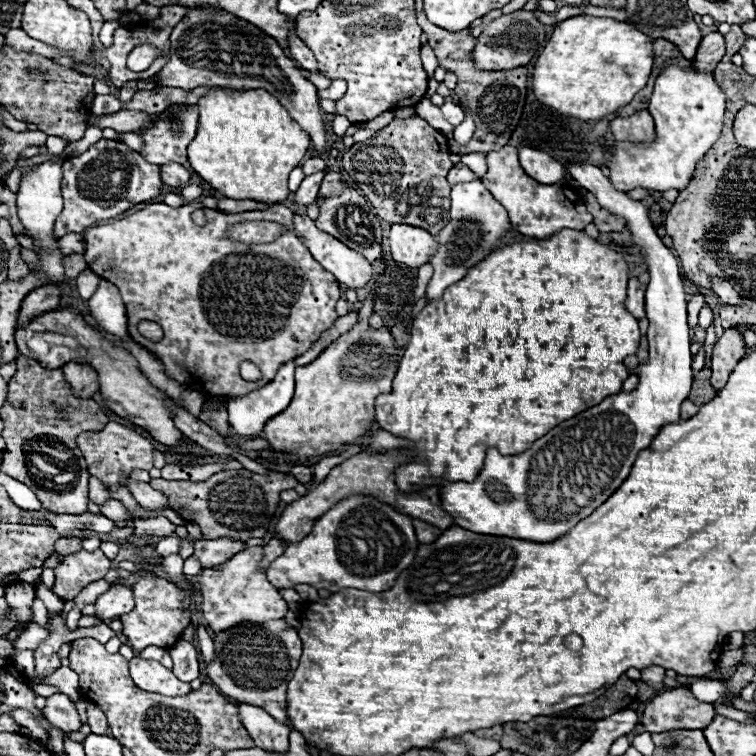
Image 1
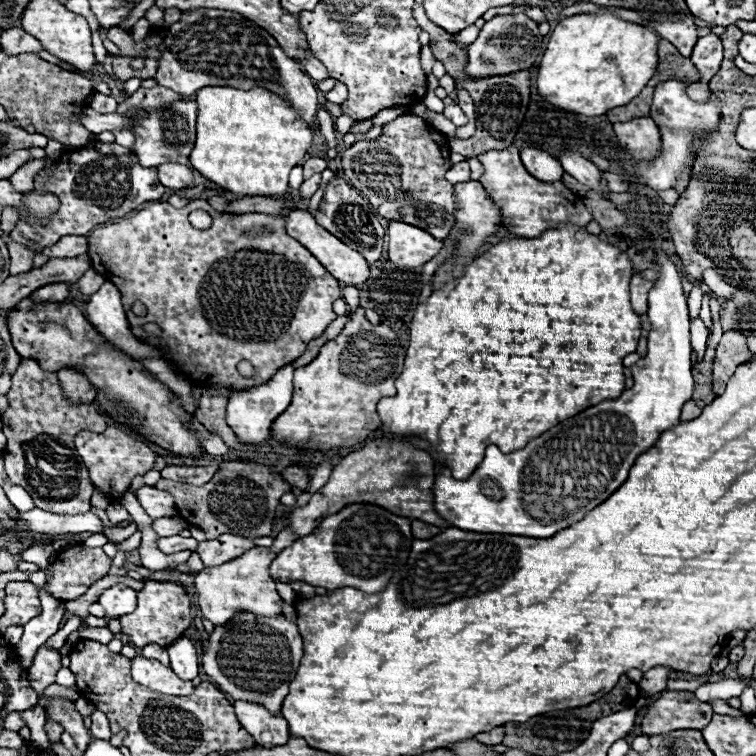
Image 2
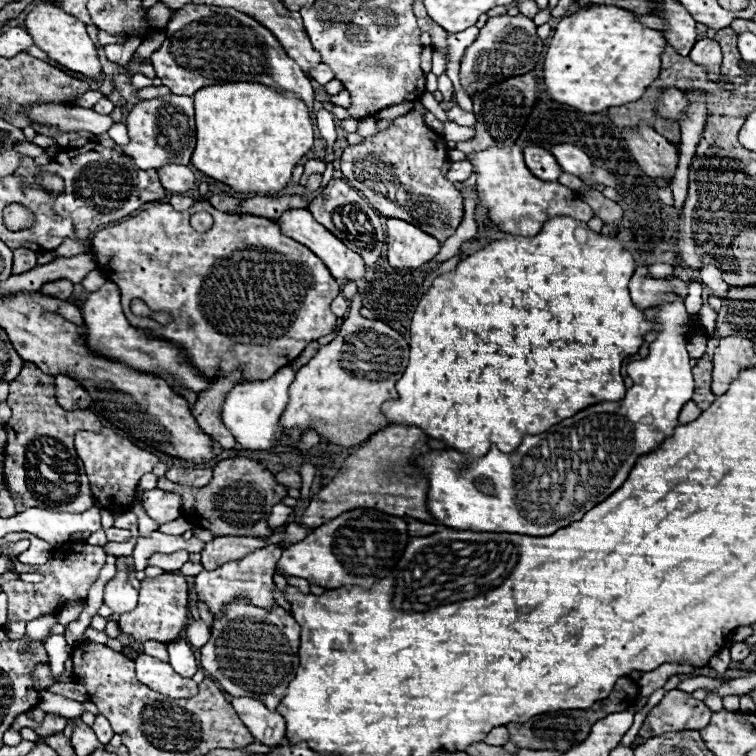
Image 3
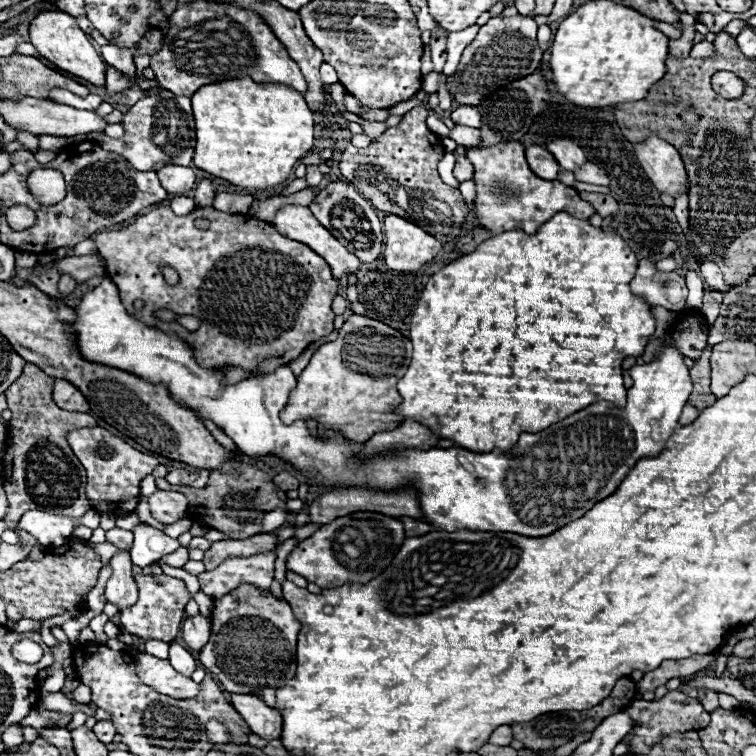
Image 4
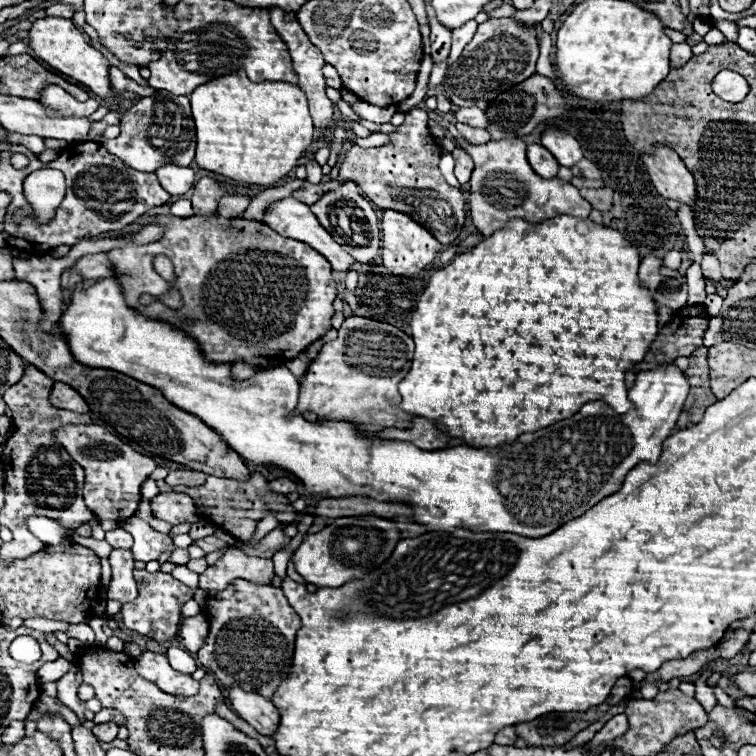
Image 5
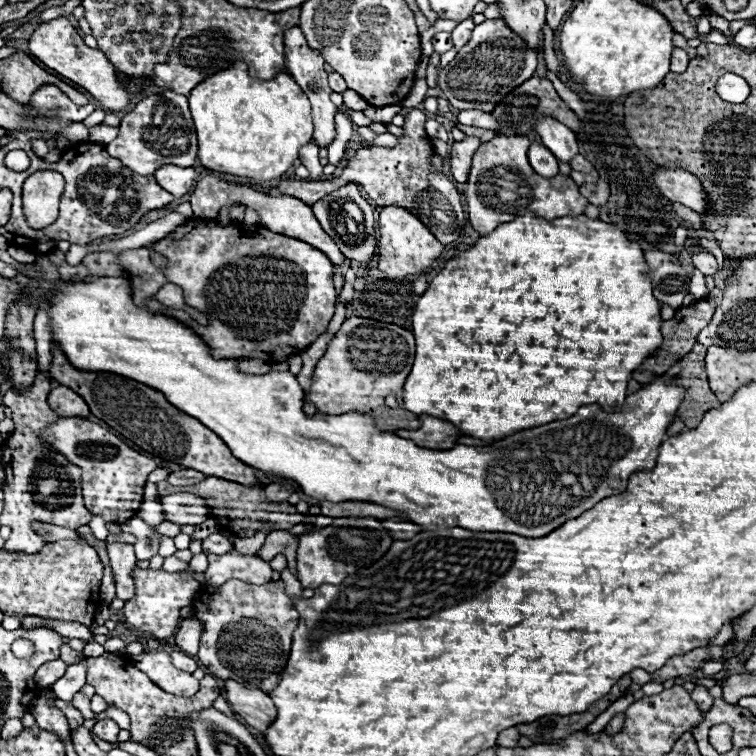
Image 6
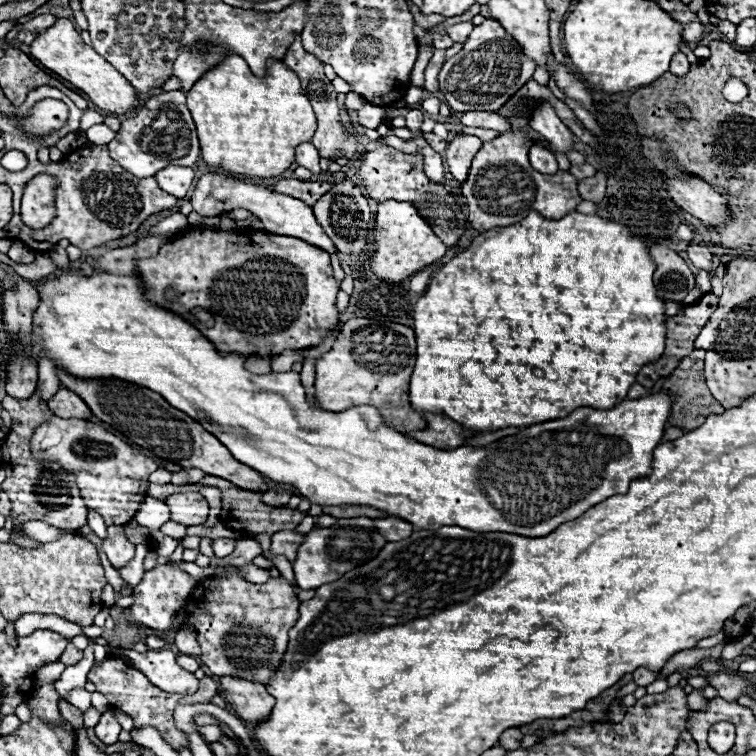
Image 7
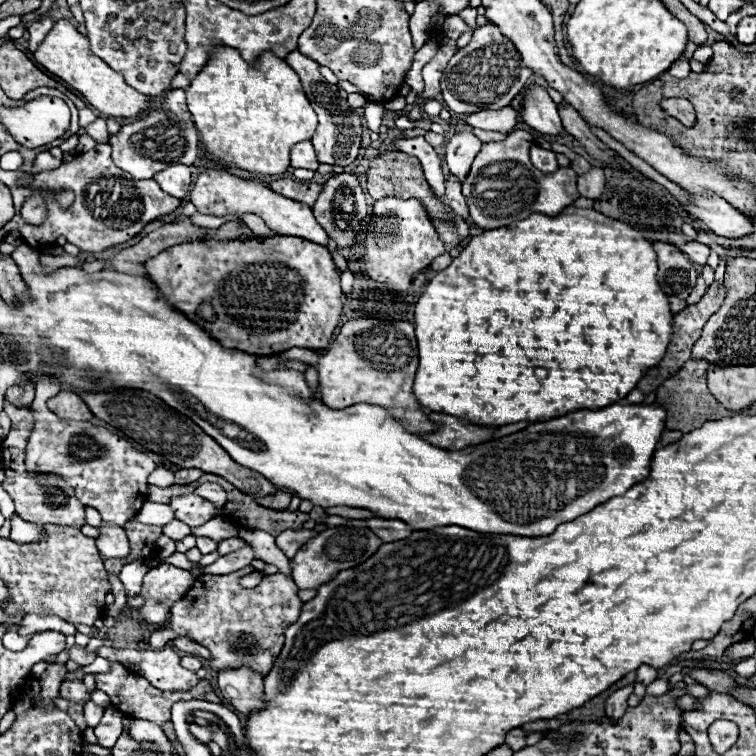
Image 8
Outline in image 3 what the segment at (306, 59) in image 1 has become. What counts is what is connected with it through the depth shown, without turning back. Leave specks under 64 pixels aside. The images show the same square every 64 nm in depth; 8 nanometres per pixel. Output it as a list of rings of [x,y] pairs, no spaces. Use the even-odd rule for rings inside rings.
[[[318,64],[318,66],[314,66],[314,70],[310,72],[310,76],[318,82],[318,84],[328,84],[330,80],[334,80],[334,72],[326,66],[326,64]]]

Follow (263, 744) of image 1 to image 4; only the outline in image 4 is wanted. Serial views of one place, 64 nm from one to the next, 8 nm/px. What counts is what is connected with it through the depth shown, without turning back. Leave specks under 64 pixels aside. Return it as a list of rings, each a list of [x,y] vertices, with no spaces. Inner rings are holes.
[[[232,694],[232,706],[246,720],[250,730],[264,740],[278,740],[282,734],[282,716],[276,708],[266,706],[260,698],[250,694]]]

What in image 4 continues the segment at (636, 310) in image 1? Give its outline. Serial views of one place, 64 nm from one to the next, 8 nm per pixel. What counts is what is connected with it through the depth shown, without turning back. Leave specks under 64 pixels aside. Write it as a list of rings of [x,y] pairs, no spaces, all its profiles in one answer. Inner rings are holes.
[[[648,260],[638,264],[638,272],[632,278],[630,288],[650,306],[664,306],[668,310],[684,308],[688,296],[682,276],[676,272],[656,272],[654,264]]]

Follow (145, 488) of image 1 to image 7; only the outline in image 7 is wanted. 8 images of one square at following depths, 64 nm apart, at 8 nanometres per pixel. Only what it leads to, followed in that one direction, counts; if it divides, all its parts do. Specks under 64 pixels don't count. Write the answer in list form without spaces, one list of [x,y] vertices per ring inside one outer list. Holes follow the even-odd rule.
[[[198,492],[172,494],[166,498],[166,504],[170,508],[170,520],[184,524],[184,526],[204,524],[210,514],[210,506],[206,498]]]

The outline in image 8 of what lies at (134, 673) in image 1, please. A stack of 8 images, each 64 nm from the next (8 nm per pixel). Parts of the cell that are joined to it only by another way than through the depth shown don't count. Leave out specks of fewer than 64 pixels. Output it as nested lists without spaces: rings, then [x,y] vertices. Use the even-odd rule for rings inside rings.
[[[101,646],[95,653],[107,660],[118,660],[126,668],[144,676],[154,688],[160,690],[192,690],[200,678],[196,672],[182,668],[180,654],[176,650],[118,650],[118,648]]]

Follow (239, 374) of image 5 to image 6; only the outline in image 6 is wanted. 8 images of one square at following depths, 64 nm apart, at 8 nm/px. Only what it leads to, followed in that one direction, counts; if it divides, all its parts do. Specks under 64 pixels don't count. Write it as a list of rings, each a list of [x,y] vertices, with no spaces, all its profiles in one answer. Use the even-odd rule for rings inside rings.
[[[238,360],[238,370],[244,374],[266,374],[270,370],[270,364],[264,360]]]

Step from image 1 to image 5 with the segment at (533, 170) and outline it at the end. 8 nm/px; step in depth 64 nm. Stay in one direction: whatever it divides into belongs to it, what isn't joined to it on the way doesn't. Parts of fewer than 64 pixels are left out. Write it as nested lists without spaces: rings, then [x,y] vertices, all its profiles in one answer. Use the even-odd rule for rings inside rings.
[[[540,144],[528,146],[528,162],[534,168],[534,172],[542,178],[554,178],[560,168],[560,164],[554,160],[554,156]]]

